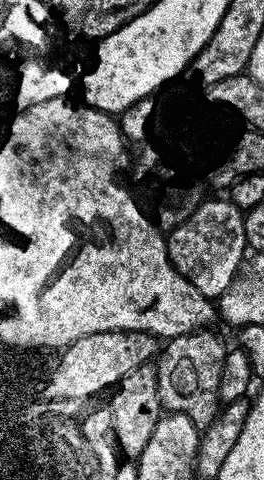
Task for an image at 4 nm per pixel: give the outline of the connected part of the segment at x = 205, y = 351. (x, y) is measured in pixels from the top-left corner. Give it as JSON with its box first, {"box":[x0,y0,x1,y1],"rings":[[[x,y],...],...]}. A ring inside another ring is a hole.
{"box":[156,330,227,430],"rings":[[[199,330],[189,336],[176,336],[167,344],[170,345],[161,349],[156,360],[158,393],[163,409],[192,418],[194,425],[204,430],[220,411],[218,391],[227,345],[222,345],[221,338],[214,330]]]}

